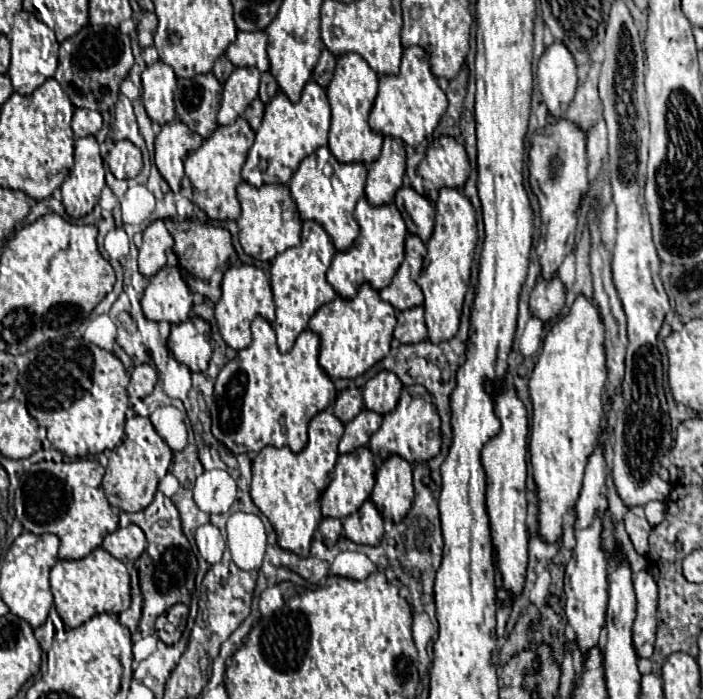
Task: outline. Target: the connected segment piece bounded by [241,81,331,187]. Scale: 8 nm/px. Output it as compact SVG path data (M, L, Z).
M309 81L301 93L299 103L291 103L285 93L277 93L265 109L263 123L255 133L255 143L249 151L247 163L243 167L243 181L253 187L261 187L267 183L281 183L289 185L293 173L297 171L299 163L309 157L315 149L327 145L331 109L327 101L327 93L315 81Z

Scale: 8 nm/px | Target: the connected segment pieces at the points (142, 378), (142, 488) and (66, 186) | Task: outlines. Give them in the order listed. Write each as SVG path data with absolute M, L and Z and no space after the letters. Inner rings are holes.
M135 365L131 371L131 383L129 391L133 391L137 397L147 397L157 383L157 369L151 365Z
M147 417L129 419L125 425L125 441L111 451L109 465L101 484L111 507L117 507L129 513L145 509L153 501L159 479L169 471L171 459L173 459L173 451L157 435L157 431L153 429Z
M93 135L75 139L75 165L61 185L63 205L75 219L93 211L105 185L103 159Z

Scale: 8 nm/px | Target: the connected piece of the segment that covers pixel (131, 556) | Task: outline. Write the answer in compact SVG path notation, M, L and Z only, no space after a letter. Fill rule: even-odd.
M129 525L109 533L103 539L101 547L109 551L113 557L117 557L119 561L133 563L147 549L147 541L145 541L145 533L137 525Z

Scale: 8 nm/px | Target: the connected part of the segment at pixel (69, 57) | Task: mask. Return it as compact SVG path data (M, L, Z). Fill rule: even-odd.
M87 25L77 35L65 39L59 47L59 67L55 79L75 107L107 111L119 97L119 83L133 67L129 37L115 27Z

